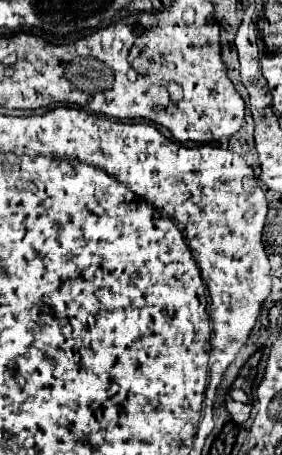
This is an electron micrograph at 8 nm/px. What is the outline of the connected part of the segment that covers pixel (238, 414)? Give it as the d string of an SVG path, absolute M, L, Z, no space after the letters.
M225 401L225 407L231 415L231 419L237 423L237 425L243 425L247 419L249 419L249 413L251 413L251 405L243 405L243 403L237 403L237 401Z

